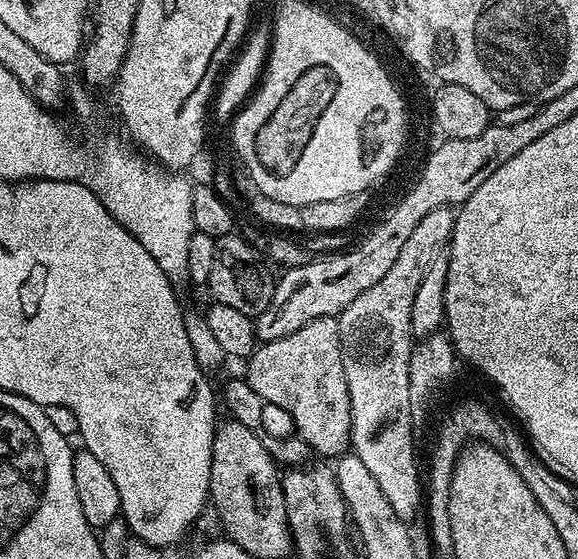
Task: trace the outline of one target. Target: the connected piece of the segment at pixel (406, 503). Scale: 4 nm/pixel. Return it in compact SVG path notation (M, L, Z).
M449 206L428 212L428 216L416 224L404 248L400 248L400 256L396 256L392 268L337 315L342 363L352 408L352 453L372 472L393 511L405 520L417 519L424 502L424 482L418 479L418 462L414 459L416 431L409 416L408 402L412 300L416 300L416 288L420 288L428 264L436 260L438 253L453 238L455 217L455 211Z

